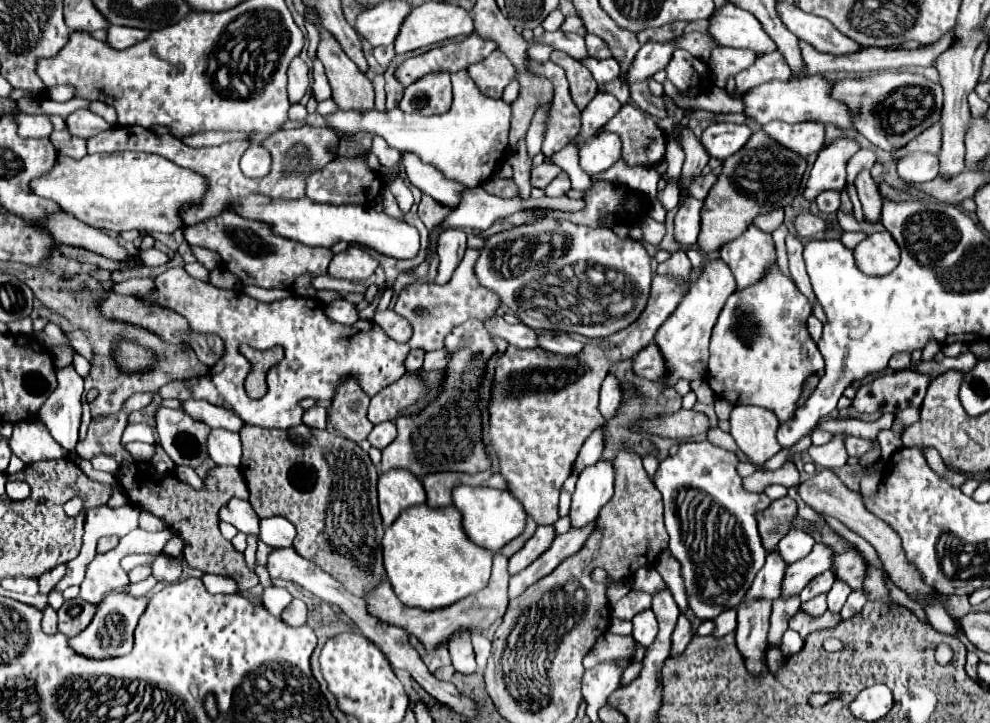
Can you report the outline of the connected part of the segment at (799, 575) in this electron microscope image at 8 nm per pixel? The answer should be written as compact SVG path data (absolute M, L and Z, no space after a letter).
M817 543L811 553L795 563L791 563L785 571L785 579L781 583L781 599L789 599L799 595L803 587L823 571L831 567L831 549L823 543Z

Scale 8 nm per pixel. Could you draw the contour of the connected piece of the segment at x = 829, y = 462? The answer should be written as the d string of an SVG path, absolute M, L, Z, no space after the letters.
M837 433L833 435L833 439L825 445L825 447L811 447L809 453L811 453L811 459L821 465L821 467L827 467L827 469L833 469L833 467L843 467L847 463L847 451L845 451L845 443L843 443L843 433Z

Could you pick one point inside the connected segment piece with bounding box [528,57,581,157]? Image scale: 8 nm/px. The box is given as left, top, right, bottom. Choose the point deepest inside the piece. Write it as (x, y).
(563, 122)

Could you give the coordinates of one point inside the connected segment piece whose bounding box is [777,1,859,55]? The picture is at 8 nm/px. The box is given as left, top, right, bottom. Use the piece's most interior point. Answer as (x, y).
(818, 32)

